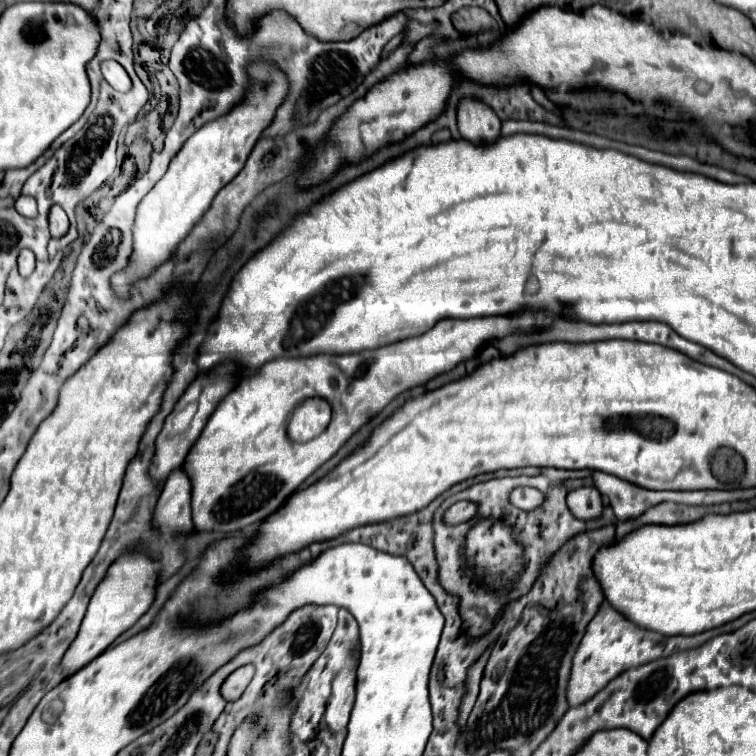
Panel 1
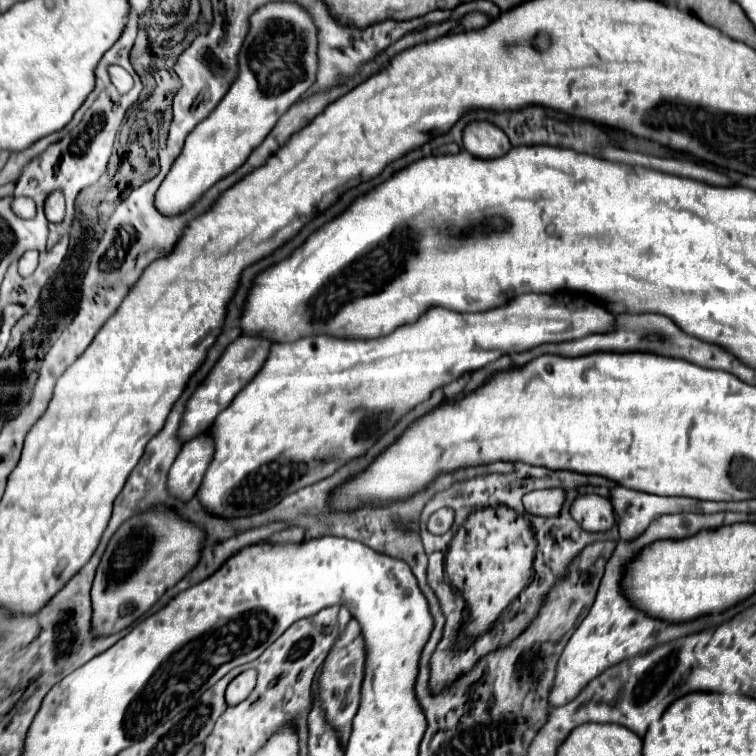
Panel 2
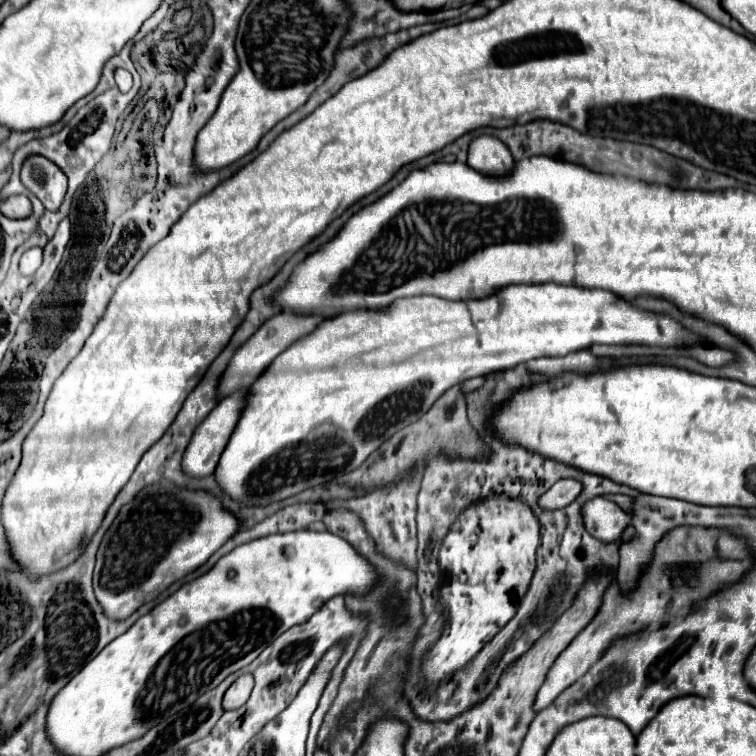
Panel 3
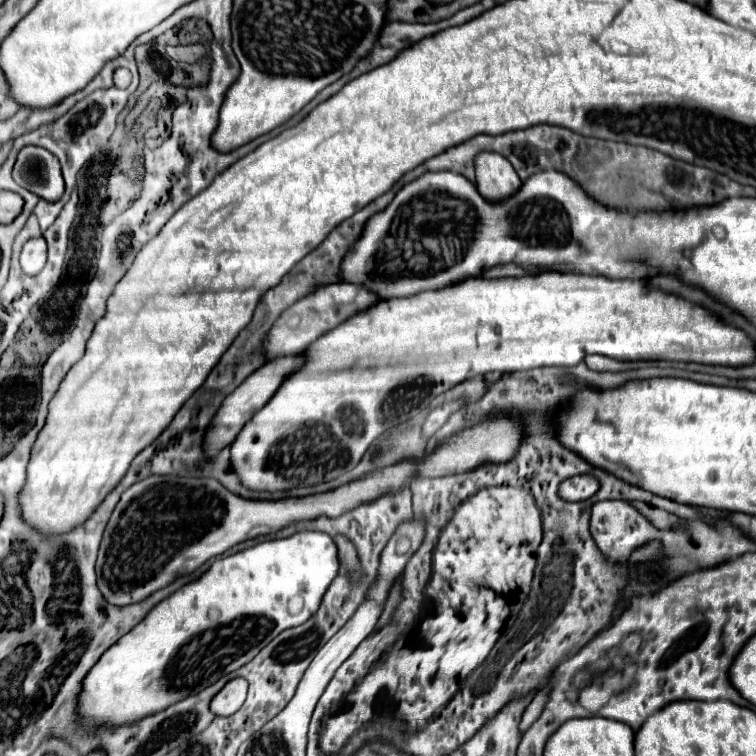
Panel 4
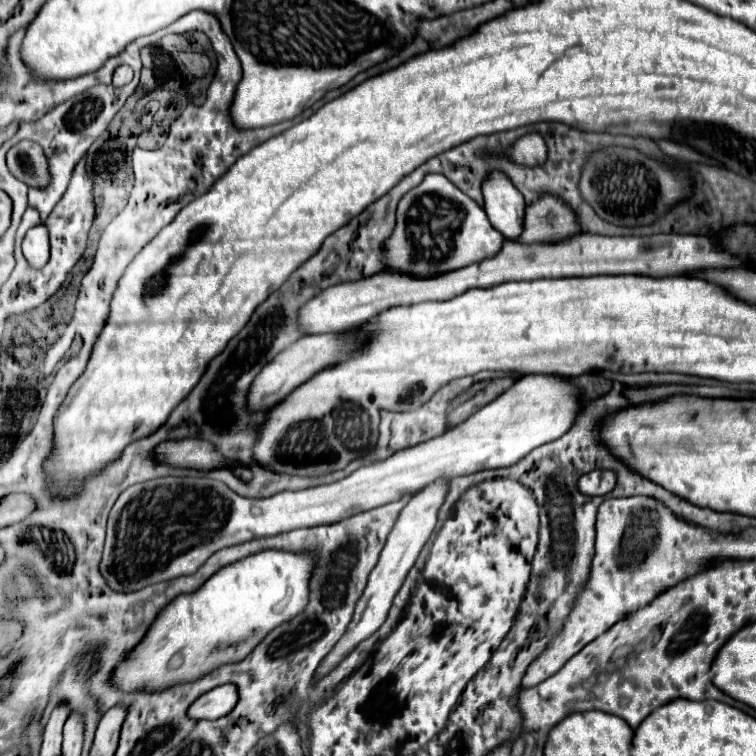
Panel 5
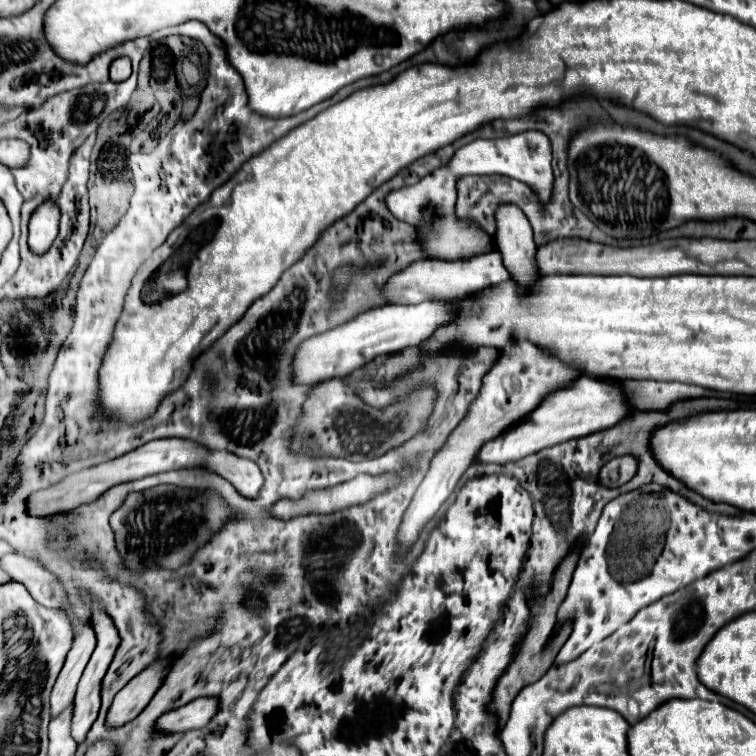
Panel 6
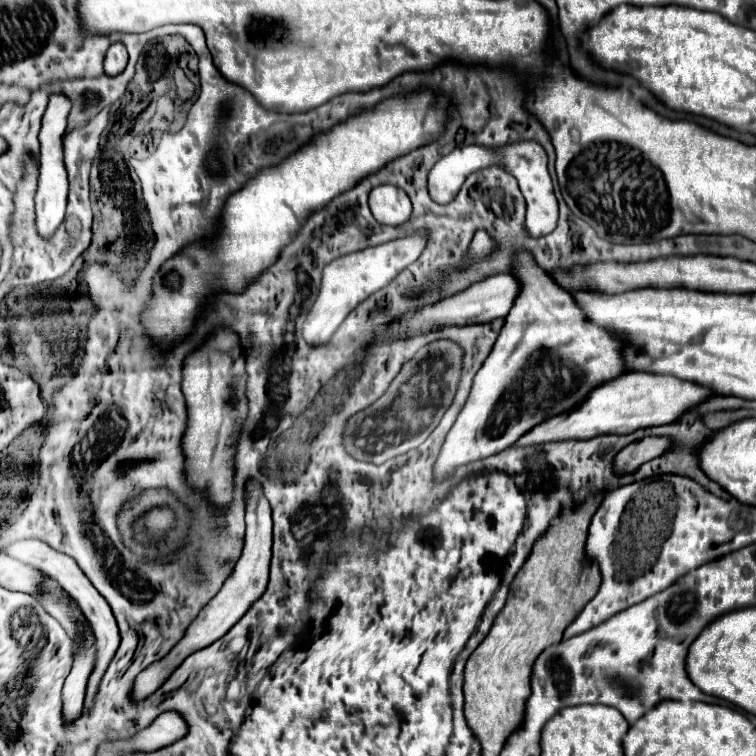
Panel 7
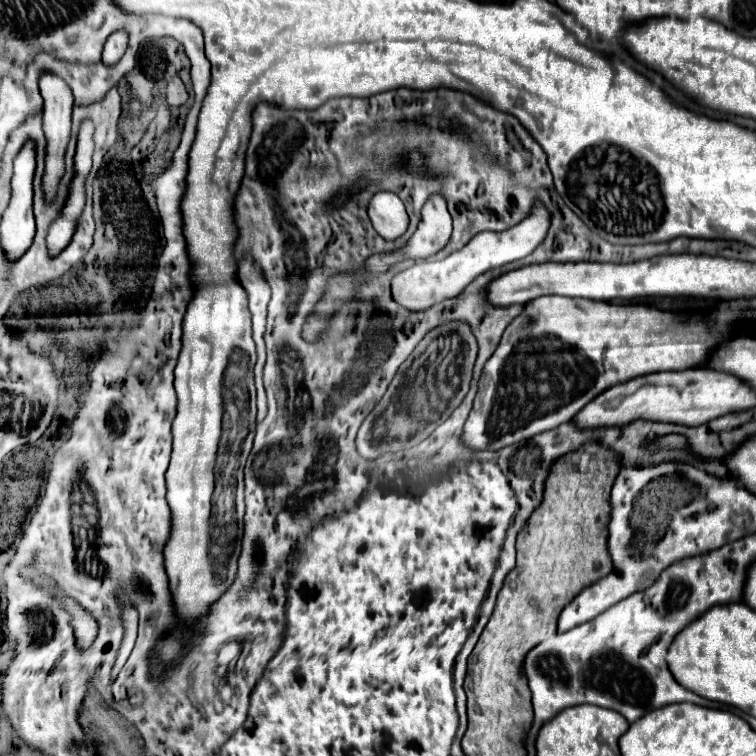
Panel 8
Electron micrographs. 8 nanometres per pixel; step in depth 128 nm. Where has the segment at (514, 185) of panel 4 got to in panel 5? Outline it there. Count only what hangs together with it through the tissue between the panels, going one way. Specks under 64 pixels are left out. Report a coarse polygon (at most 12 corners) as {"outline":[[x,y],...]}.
{"outline":[[506,176],[484,182],[490,224],[516,242],[524,230],[524,198]]}

